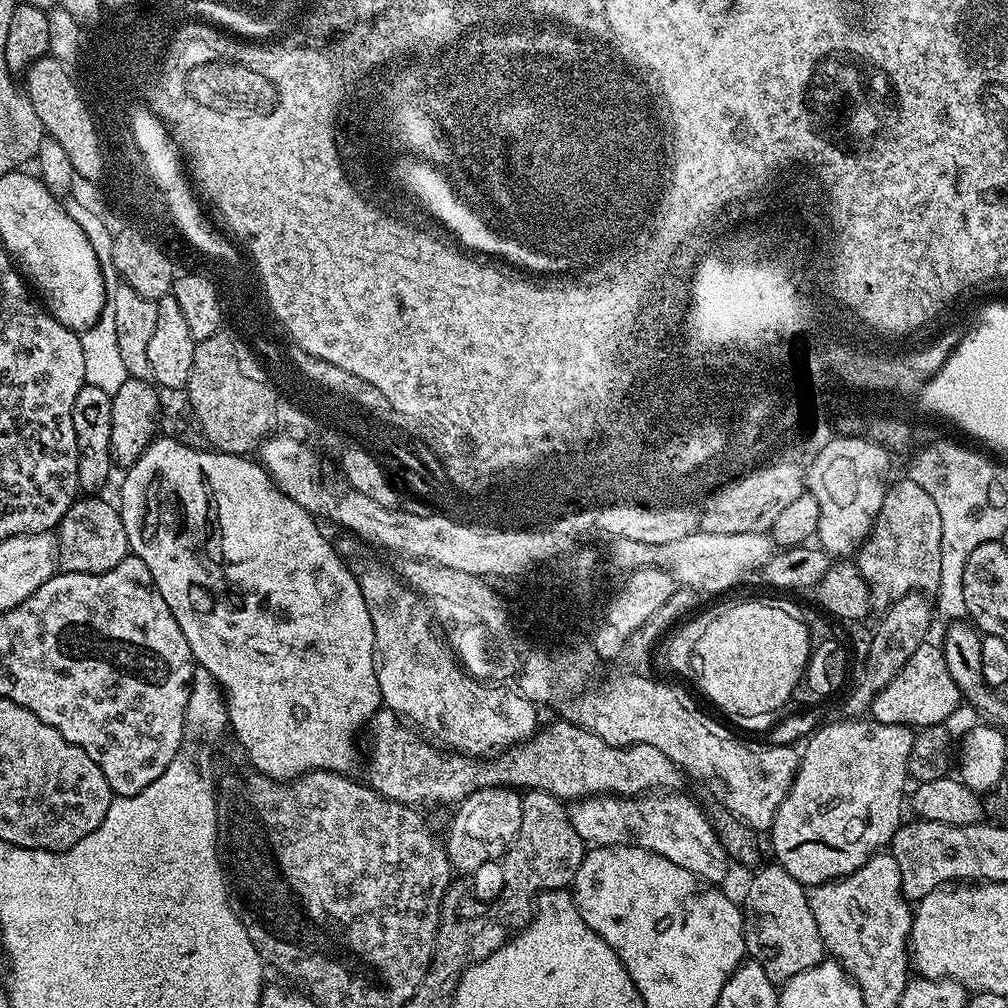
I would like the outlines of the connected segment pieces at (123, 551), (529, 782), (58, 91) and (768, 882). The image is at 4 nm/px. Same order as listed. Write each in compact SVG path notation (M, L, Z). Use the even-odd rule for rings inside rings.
M77 498L55 529L56 558L65 572L102 574L106 570L114 570L114 566L118 566L118 562L130 554L126 526L122 526L117 505L92 499L96 498Z
M384 706L366 725L366 783L386 799L409 806L455 806L479 788L539 790L559 796L565 802L607 795L635 798L657 790L683 789L680 787L686 779L685 773L674 761L666 758L662 750L654 750L649 744L632 744L628 748L610 746L595 732L589 732L579 724L563 718L557 721L549 728L541 727L513 748L487 758L477 758L462 752L441 750L431 739L409 727L391 708Z
M49 54L32 63L26 73L26 95L34 106L34 114L42 118L45 133L56 140L58 146L62 146L69 155L77 177L83 181L95 182L105 175L106 169L106 156L103 147L102 150L99 147L102 136L94 128L94 112L85 93L77 89L73 80L67 77L67 69L60 72L60 68L56 68L56 62L52 64L55 59L55 56Z
M766 864L755 869L756 877L749 882L748 893L742 899L744 947L747 955L766 970L766 978L783 986L794 974L822 963L826 949L822 934L818 934L818 922L814 922L814 910L808 905L805 885L790 878L781 864Z

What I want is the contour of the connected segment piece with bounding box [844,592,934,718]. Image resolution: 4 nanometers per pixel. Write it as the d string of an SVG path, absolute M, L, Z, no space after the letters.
M908 592L902 598L898 598L888 605L884 616L880 620L880 625L875 625L873 631L873 641L870 645L870 654L866 655L860 677L851 685L852 693L848 696L844 708L849 717L860 718L871 709L874 698L885 688L886 685L906 666L906 658L918 650L929 639L928 631L932 628L932 616L934 617L934 604L927 595L920 592Z

